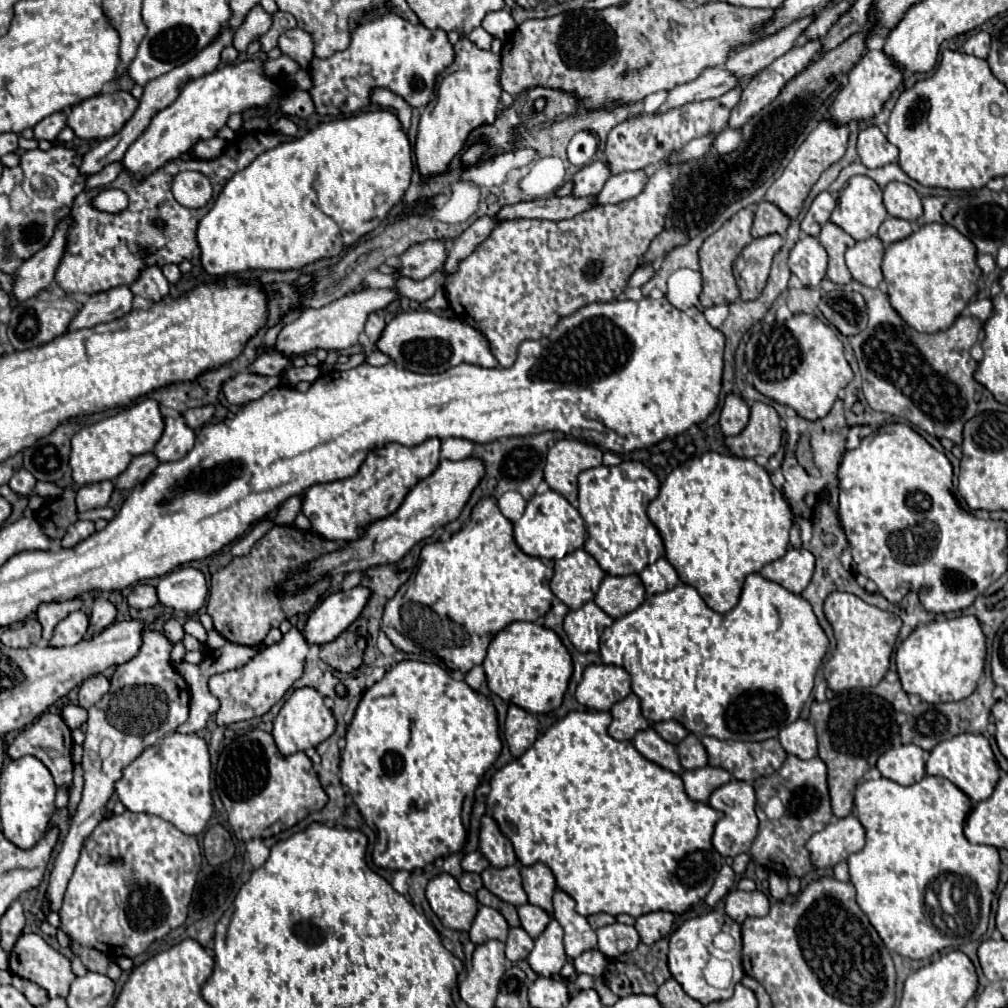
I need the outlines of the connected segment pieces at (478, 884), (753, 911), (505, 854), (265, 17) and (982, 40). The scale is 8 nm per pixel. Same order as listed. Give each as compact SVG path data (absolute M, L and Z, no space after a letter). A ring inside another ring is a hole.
M464 872L459 885L463 891L475 895L483 887L483 882L479 874Z
M732 889L726 895L726 915L730 915L736 923L742 923L748 917L764 917L769 909L769 899L762 891Z
M490 815L482 817L480 851L482 855L486 855L492 867L508 867L518 863L510 839L502 835L502 831L498 829L498 823Z
M260 3L254 5L254 7L250 9L250 13L246 15L244 23L242 23L242 25L238 27L238 31L234 33L232 45L236 47L238 53L244 53L246 47L248 47L254 39L262 37L262 35L270 29L270 25L272 25L272 17L262 9Z
M978 31L976 35L972 35L964 47L962 47L968 55L974 55L974 57L980 57L980 59L986 59L988 57L988 51L990 51L990 35L986 31Z

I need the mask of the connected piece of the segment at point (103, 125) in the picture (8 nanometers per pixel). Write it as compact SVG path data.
M116 91L112 95L94 95L70 109L68 127L72 127L76 137L80 139L96 139L96 137L106 139L118 133L124 127L124 123L134 115L136 109L138 109L138 99L134 99L132 93L128 91Z

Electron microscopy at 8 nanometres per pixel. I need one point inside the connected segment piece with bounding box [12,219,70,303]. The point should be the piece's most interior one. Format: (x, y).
(36, 275)

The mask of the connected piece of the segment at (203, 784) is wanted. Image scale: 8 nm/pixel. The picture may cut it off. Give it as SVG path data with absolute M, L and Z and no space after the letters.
M174 733L166 737L162 745L146 749L124 769L124 775L116 785L116 793L128 811L158 815L188 835L202 833L214 813L206 741L194 733Z

